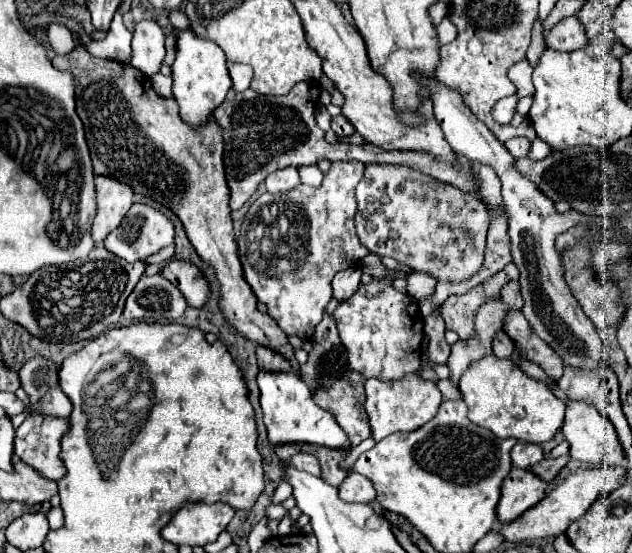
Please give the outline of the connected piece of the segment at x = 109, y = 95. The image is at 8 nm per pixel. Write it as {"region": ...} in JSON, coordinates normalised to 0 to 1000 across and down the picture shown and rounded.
{"region":[[[117,71],[117,89],[108,99],[85,99],[82,114],[92,125],[111,128],[120,146],[120,197],[127,215],[133,219],[136,233],[136,255],[142,266],[149,309],[155,316],[171,316],[180,320],[199,335],[206,335],[215,349],[234,353],[247,360],[250,367],[269,374],[282,396],[288,400],[294,425],[301,439],[307,443],[313,465],[329,476],[342,505],[348,512],[348,541],[345,555],[358,580],[377,599],[377,606],[389,609],[392,617],[402,617],[405,624],[424,627],[430,635],[440,635],[449,649],[459,653],[462,675],[472,675],[475,682],[475,660],[465,649],[465,631],[456,620],[456,606],[427,577],[424,566],[411,566],[405,559],[405,533],[399,530],[396,515],[386,505],[386,486],[377,465],[377,447],[367,418],[367,392],[364,392],[364,342],[354,324],[354,291],[351,291],[351,273],[354,273],[354,251],[351,251],[351,230],[339,215],[339,208],[329,212],[326,222],[313,230],[301,230],[294,219],[285,215],[285,193],[275,179],[259,179],[253,175],[244,161],[241,150],[231,150],[234,139],[225,136],[225,128],[212,125],[209,118],[196,118],[187,110],[168,110],[168,107],[152,107],[146,103],[136,89],[130,71]]]}

